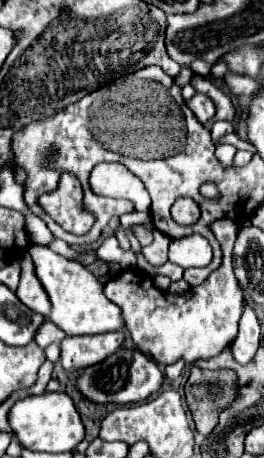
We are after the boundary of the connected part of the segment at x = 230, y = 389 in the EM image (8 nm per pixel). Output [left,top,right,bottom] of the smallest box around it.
[185,367,237,435]

